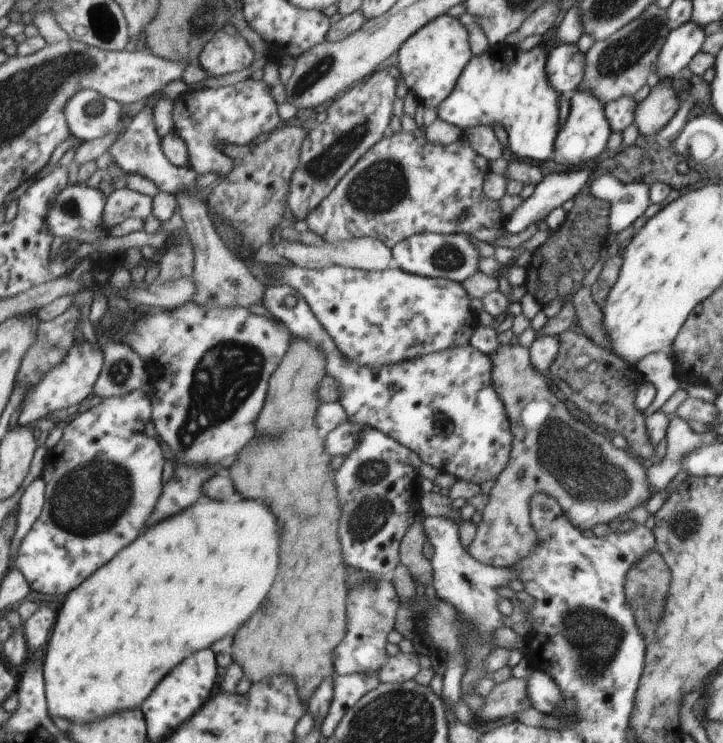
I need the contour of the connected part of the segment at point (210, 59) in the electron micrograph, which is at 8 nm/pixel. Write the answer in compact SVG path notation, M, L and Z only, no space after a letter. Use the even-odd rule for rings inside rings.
M220 31L205 44L196 63L202 66L208 76L222 76L249 68L252 60L254 50L242 35L230 36Z

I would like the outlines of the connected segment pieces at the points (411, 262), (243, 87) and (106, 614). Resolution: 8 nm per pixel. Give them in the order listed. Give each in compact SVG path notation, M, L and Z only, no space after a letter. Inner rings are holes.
M422 232L404 238L402 242L391 248L392 263L398 269L403 269L414 275L432 278L446 278L460 282L468 276L473 276L478 270L478 252L468 242L464 234L440 234L440 232Z
M250 78L231 86L186 91L175 100L172 118L176 136L186 143L188 166L198 174L216 173L221 178L230 175L235 164L234 158L228 158L220 150L216 150L216 140L250 146L274 131L280 122L278 104L272 96L272 88L262 79ZM212 132L218 136L212 136Z
M200 500L200 504L194 504L188 512L180 512L180 516L172 516L172 520L164 520L156 528L148 528L136 544L128 544L112 564L106 564L88 580L88 584L82 584L80 590L72 592L68 602L65 602L59 612L55 630L47 644L46 680L48 680L48 700L50 700L50 712L52 716L62 716L72 722L94 722L98 718L106 718L124 710L138 708L156 688L156 684L184 658L190 654L212 646L216 640L234 634L234 630L246 622L246 618L260 606L260 602L266 598L276 574L278 574L278 524L276 518L270 514L270 510L264 506L264 502L258 500Z

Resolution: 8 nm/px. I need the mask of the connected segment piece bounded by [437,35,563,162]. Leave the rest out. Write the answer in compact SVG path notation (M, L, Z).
M549 35L536 47L522 51L504 41L489 46L482 54L474 55L460 75L455 90L438 104L440 120L463 130L482 124L502 125L508 134L508 148L518 158L530 162L546 162L553 158L554 142L559 130L559 110L562 93L551 84L547 64L553 46L547 43Z

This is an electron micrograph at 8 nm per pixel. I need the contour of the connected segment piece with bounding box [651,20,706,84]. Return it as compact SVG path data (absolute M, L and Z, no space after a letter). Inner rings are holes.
M692 20L674 29L660 49L651 84L678 76L700 52L705 39L704 28L696 26Z

